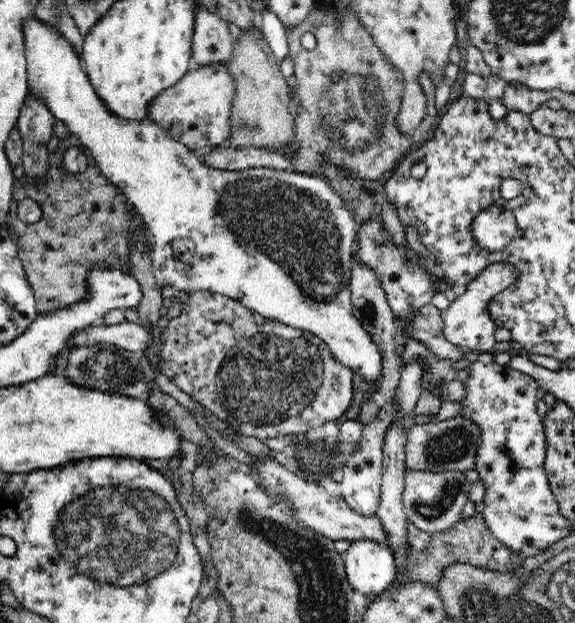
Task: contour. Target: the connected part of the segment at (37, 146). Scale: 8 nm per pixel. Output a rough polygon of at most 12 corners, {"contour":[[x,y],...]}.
{"contour":[[25,98],[16,126],[25,177],[45,177],[56,121]]}

